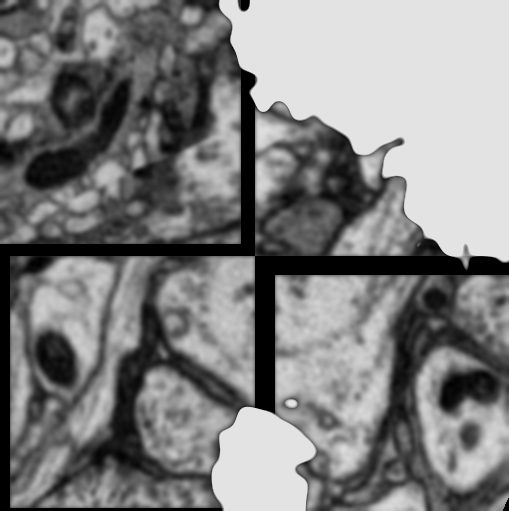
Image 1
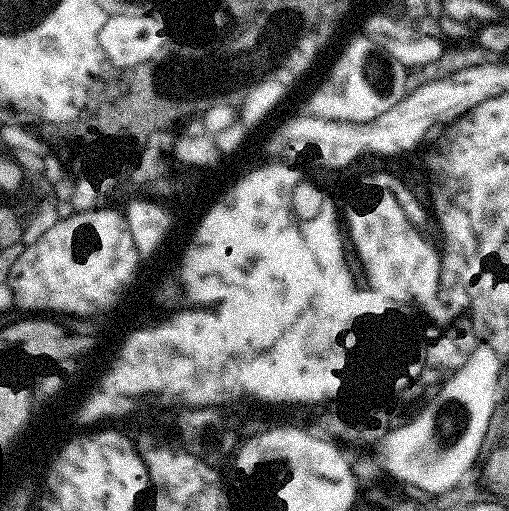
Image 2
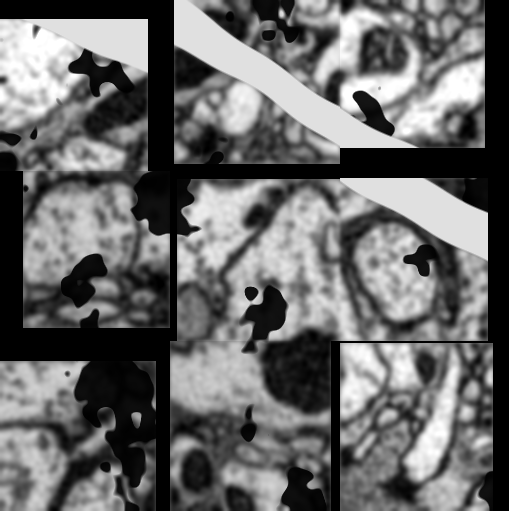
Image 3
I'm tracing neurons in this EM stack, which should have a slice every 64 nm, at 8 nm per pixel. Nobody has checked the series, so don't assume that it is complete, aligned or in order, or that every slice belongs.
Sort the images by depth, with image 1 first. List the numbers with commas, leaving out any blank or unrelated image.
1, 2, 3

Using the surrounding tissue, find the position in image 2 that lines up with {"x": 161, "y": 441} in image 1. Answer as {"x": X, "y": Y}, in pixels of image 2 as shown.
{"x": 406, "y": 225}

